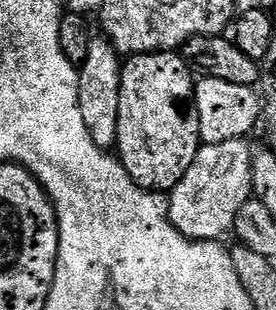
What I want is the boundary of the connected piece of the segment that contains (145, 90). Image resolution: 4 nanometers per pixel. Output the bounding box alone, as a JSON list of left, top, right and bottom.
[114,52,200,192]

